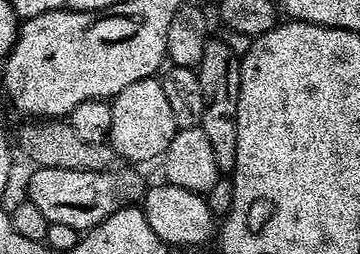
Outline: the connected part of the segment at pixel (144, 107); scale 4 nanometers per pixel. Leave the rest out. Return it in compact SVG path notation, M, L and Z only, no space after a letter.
M153 75L147 77L146 79L138 79L138 83L130 83L130 87L122 87L122 91L118 91L118 95L116 97L111 98L110 101L112 110L110 111L110 131L108 132L108 140L107 144L112 146L112 150L117 155L117 158L126 160L128 163L136 163L132 161L152 161L155 159L163 158L164 152L166 151L166 147L170 147L170 139L174 139L174 135L176 134L176 124L174 123L174 115L170 108L170 102L166 100L166 91L164 90L163 80L159 76Z

